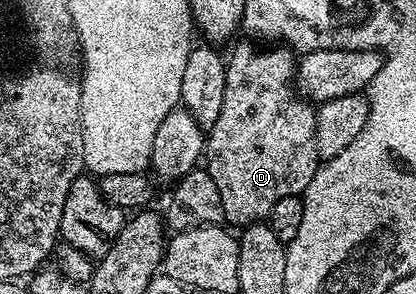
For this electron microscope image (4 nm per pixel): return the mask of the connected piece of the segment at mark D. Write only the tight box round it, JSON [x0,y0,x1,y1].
[204,42,320,229]

